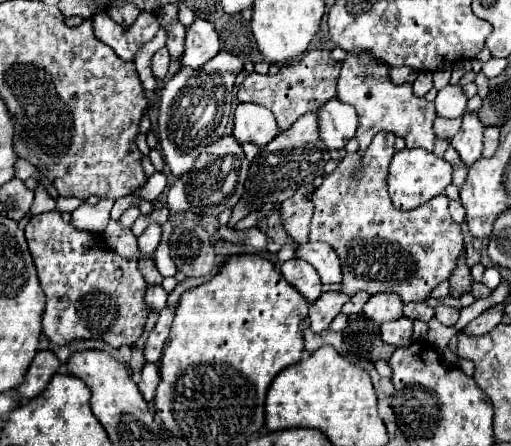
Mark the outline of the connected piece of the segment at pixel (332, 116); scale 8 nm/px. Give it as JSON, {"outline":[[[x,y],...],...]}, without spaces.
{"outline":[[[330,99],[322,107],[318,107],[318,119],[320,119],[320,137],[326,143],[328,149],[344,149],[346,143],[354,137],[358,119],[354,107]]]}

